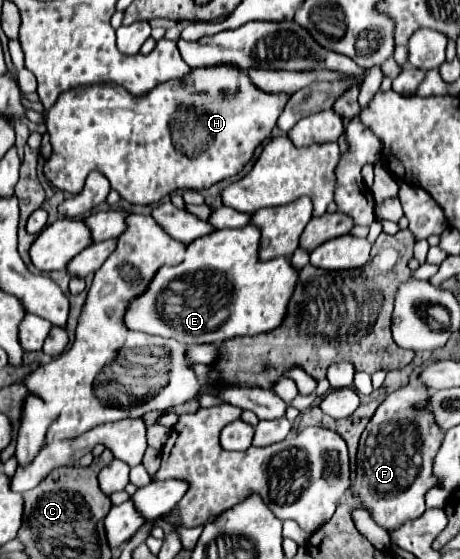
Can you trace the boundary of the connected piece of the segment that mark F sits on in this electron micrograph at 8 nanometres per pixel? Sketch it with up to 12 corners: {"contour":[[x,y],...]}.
{"contour":[[388,394],[360,436],[356,492],[388,532],[426,510],[444,432]]}

